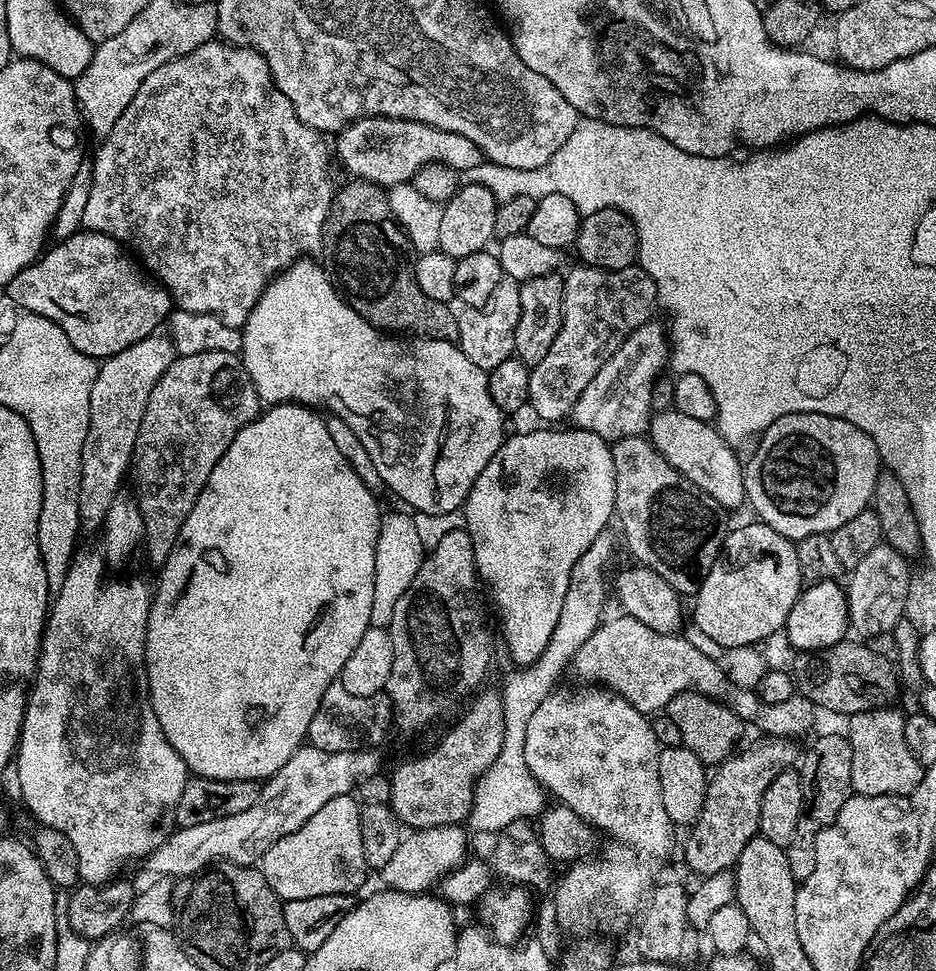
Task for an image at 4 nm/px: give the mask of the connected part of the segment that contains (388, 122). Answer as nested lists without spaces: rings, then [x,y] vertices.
[[[386,116],[354,120],[337,133],[335,140],[335,155],[337,152],[339,160],[350,172],[348,174],[383,188],[409,183],[413,174],[428,164],[446,165],[455,172],[466,174],[484,162],[481,149],[462,134],[444,131],[426,123]]]

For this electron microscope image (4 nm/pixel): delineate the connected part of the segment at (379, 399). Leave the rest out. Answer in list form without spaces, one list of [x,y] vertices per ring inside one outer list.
[[[301,258],[288,265],[283,272],[278,273],[272,281],[265,286],[263,294],[258,298],[252,311],[248,313],[248,320],[244,323],[240,334],[240,351],[238,353],[244,362],[244,368],[250,374],[254,382],[254,390],[260,395],[265,405],[274,404],[302,404],[313,410],[325,410],[331,415],[342,418],[354,434],[366,446],[366,454],[370,454],[370,462],[374,462],[374,470],[378,470],[381,485],[389,488],[404,505],[413,513],[426,512],[428,514],[444,514],[448,511],[463,509],[478,474],[486,470],[486,462],[494,458],[494,454],[500,449],[500,445],[506,439],[504,432],[505,413],[494,406],[494,398],[490,398],[490,386],[488,385],[488,373],[482,371],[460,349],[459,343],[451,340],[425,340],[423,338],[401,338],[396,334],[389,334],[372,325],[369,320],[362,318],[351,306],[347,299],[338,291],[333,277],[327,271],[324,272],[312,261],[312,258]]]

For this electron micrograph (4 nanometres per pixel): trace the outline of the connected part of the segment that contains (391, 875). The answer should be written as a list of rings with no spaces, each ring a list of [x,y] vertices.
[[[451,824],[409,831],[398,846],[398,851],[390,857],[390,862],[386,862],[386,866],[379,869],[378,876],[388,883],[385,885],[393,892],[427,893],[458,865],[463,864],[469,855],[468,836],[464,830],[461,825]]]

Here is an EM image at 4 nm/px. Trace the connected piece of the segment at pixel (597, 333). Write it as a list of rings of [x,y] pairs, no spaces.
[[[576,266],[572,273],[564,276],[564,313],[562,326],[558,330],[558,338],[554,338],[546,358],[530,369],[530,394],[528,404],[536,411],[540,422],[560,422],[563,418],[571,417],[572,407],[582,398],[582,390],[590,386],[590,378],[602,370],[602,366],[626,342],[626,338],[638,326],[649,323],[653,319],[652,311],[657,311],[658,301],[654,278],[646,274],[646,270],[639,266],[623,268],[622,270],[602,270]]]

